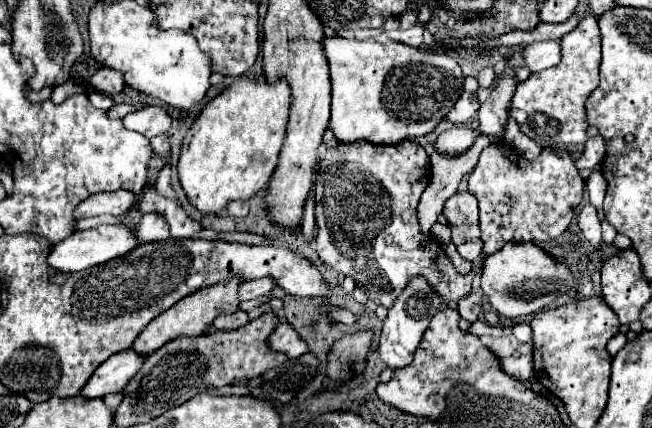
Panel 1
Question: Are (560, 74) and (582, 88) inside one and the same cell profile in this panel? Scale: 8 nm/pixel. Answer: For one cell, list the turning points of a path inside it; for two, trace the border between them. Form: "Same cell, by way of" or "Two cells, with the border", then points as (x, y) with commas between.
Same cell, by way of (571, 79)

